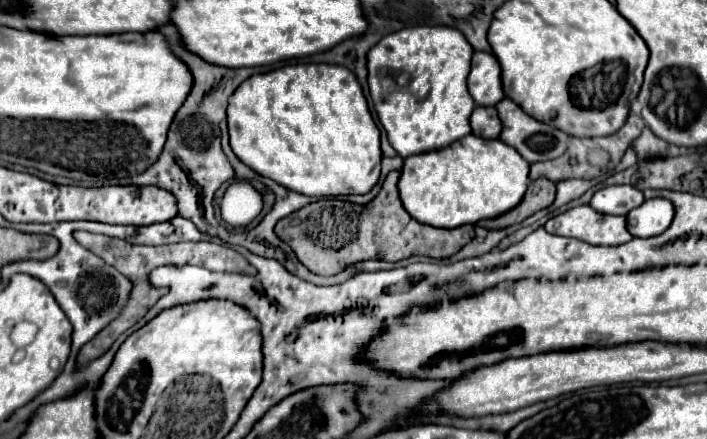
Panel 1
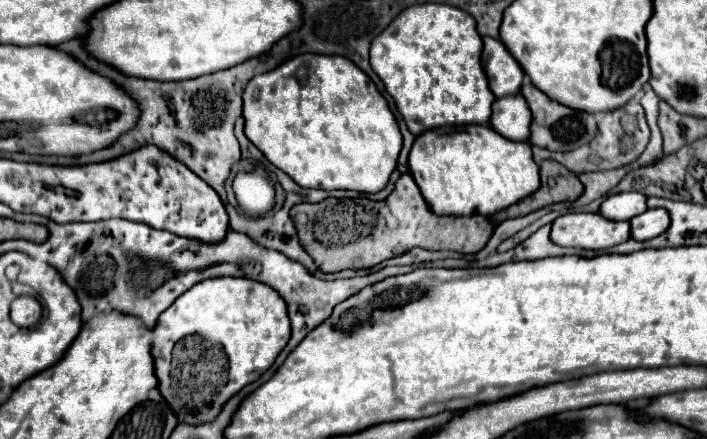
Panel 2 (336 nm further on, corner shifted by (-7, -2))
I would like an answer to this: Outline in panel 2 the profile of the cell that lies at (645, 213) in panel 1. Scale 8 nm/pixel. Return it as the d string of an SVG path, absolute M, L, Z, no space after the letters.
M665 208L645 210L631 220L631 236L635 240L651 240L669 228L669 212Z

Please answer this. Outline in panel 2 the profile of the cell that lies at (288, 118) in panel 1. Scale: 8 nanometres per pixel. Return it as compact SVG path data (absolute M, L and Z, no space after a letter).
M303 54L283 66L255 76L243 92L245 136L265 158L303 188L379 192L387 186L401 152L401 132L395 116L371 78L343 56Z

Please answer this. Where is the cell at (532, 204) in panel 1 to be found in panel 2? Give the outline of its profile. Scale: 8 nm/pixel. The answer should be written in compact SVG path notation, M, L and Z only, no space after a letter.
M547 160L541 164L541 188L535 194L519 200L517 204L493 214L491 222L495 224L497 220L505 222L511 218L519 218L519 216L525 216L539 208L545 208L549 204L571 202L571 200L579 198L581 192L583 192L583 186L573 172L563 168L559 162Z

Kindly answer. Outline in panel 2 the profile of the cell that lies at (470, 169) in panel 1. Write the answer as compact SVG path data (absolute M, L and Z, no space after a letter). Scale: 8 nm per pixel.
M447 126L419 134L409 152L409 172L419 186L427 206L439 216L493 216L499 210L517 204L539 188L539 166L531 158L527 142L513 142L499 136L491 126Z

